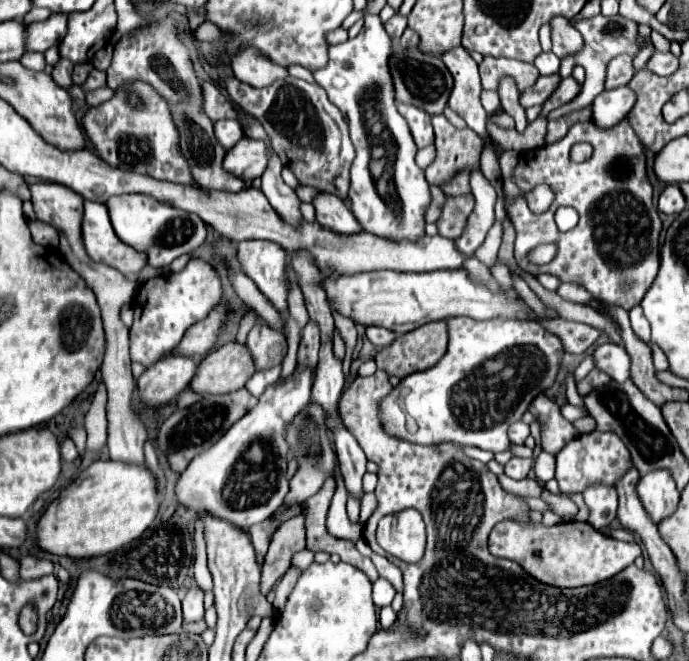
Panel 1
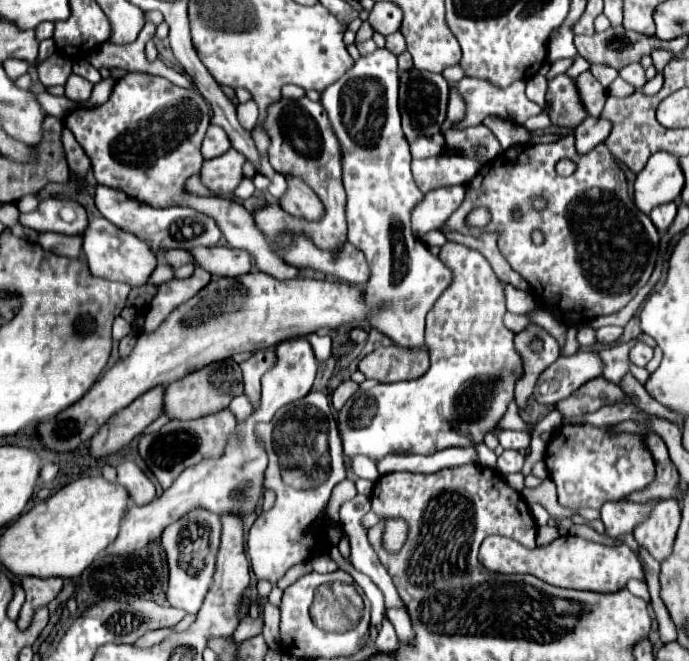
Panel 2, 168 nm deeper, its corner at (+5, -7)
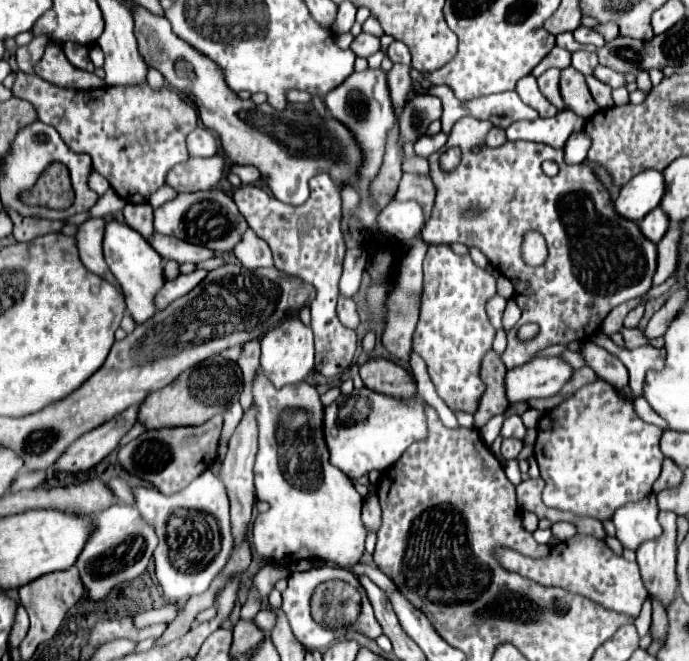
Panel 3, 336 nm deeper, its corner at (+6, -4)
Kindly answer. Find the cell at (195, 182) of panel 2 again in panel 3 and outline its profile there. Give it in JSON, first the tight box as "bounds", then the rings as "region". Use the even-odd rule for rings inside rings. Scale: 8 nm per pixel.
{"bounds":[148,185,176,209],"region":[[[164,185],[164,187],[160,187],[156,193],[152,193],[150,195],[150,199],[148,199],[148,203],[156,209],[156,207],[160,207],[160,205],[164,205],[168,199],[172,199],[172,197],[176,197],[176,191],[172,191],[172,187],[168,187],[168,185]]]}

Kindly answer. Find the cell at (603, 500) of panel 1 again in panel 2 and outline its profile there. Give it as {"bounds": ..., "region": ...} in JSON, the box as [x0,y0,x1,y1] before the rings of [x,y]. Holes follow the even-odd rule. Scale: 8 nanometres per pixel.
{"bounds":[601,502,653,538],"region":[[[605,502],[601,506],[601,520],[605,524],[607,536],[615,538],[619,534],[633,532],[633,526],[637,526],[637,522],[641,522],[641,518],[649,512],[649,506],[653,506],[653,502],[647,502],[647,504]]]}

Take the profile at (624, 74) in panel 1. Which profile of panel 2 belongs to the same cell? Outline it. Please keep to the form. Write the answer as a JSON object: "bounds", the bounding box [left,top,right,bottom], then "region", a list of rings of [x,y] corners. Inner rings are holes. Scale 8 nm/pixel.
{"bounds":[591,66,619,88],"region":[[[593,66],[591,68],[591,72],[593,72],[593,76],[607,88],[619,74],[617,74],[617,70],[613,70],[613,68],[607,68],[607,66]]]}

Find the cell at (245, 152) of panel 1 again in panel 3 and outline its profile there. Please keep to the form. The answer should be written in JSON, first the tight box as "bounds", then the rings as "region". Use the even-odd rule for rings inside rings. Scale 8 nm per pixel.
{"bounds":[166,155,226,193],"region":[[[214,155],[208,159],[188,159],[172,167],[166,175],[166,183],[176,193],[194,193],[212,189],[226,173],[226,161],[222,155]]]}

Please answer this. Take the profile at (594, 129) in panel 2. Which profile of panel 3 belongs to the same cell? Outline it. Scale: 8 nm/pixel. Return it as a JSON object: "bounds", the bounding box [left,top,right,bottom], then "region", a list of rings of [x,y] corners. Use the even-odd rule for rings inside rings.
{"bounds":[564,131,590,165],"region":[[[578,131],[576,135],[572,135],[568,139],[568,143],[564,145],[564,161],[568,165],[578,165],[586,159],[586,153],[590,149],[590,139],[588,135],[584,135],[584,131]]]}

